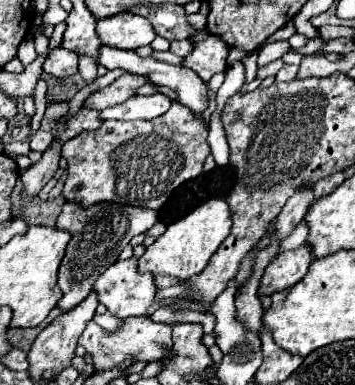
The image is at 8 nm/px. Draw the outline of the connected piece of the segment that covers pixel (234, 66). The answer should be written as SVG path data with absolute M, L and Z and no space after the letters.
M241 60L231 62L225 74L225 82L221 84L219 92L217 92L217 104L219 108L223 108L223 100L227 100L227 96L233 96L241 86L245 84L245 66Z

